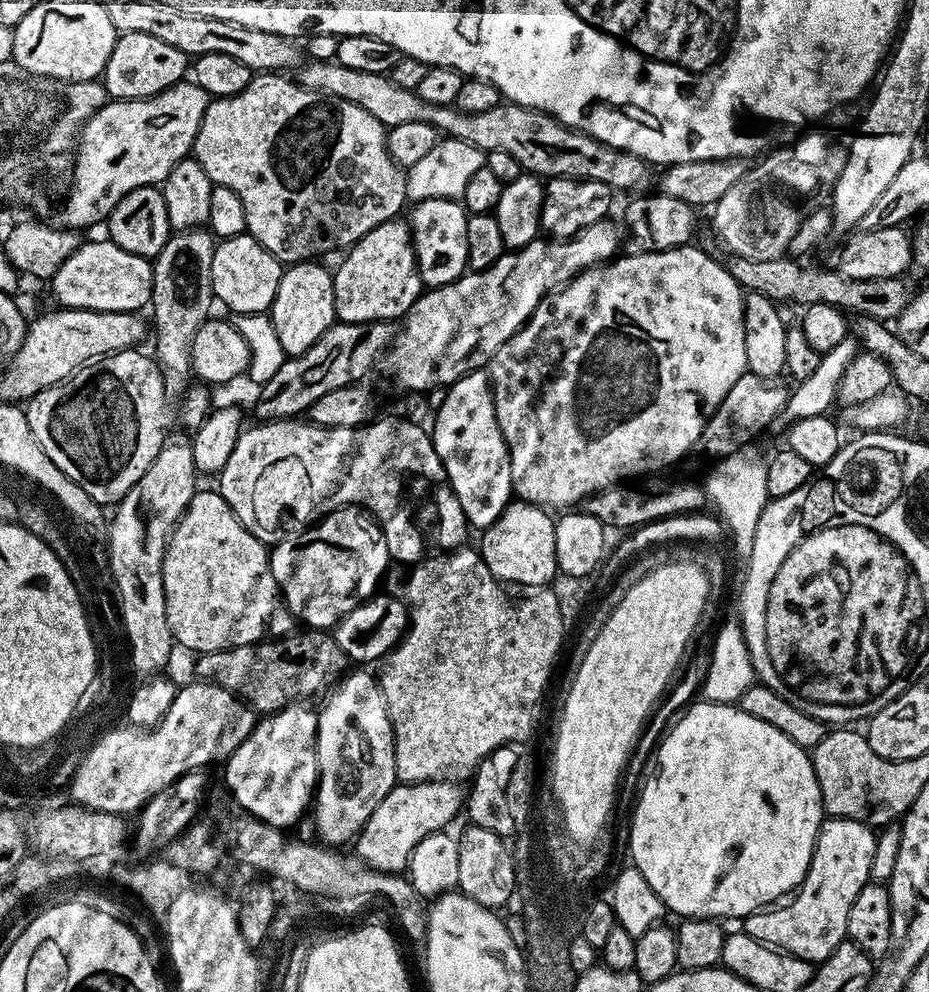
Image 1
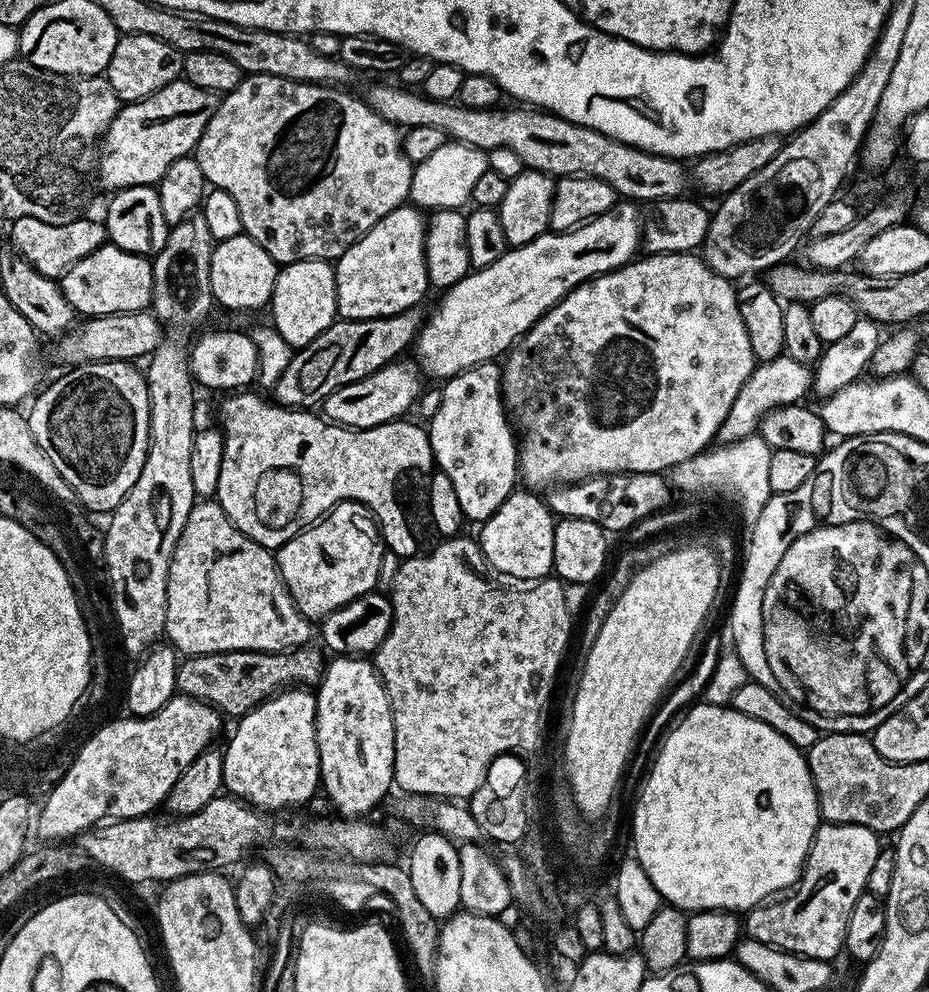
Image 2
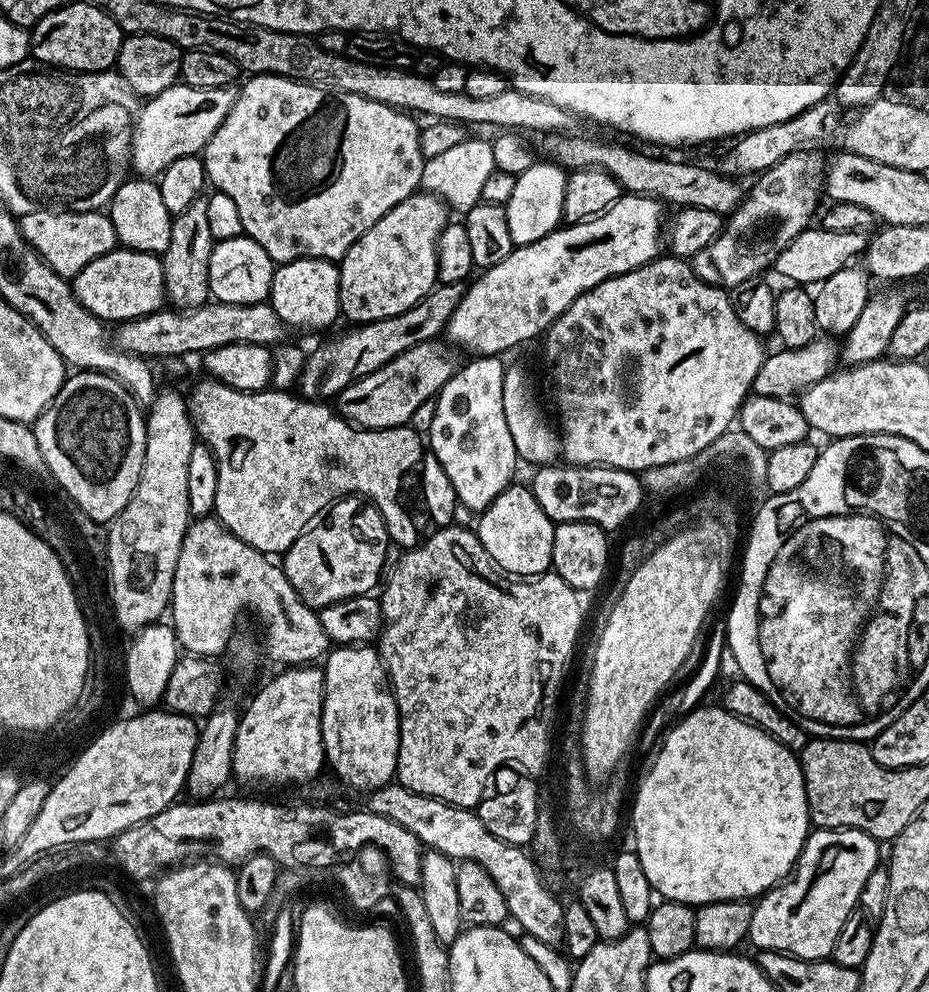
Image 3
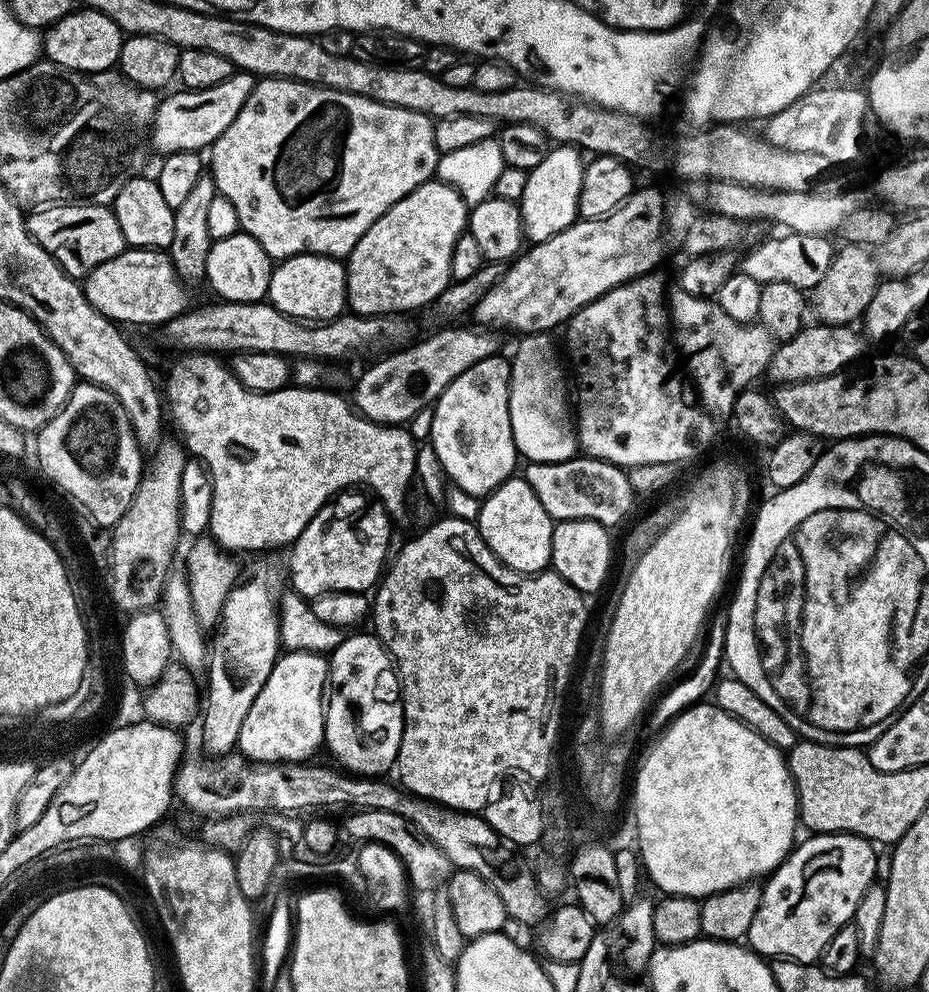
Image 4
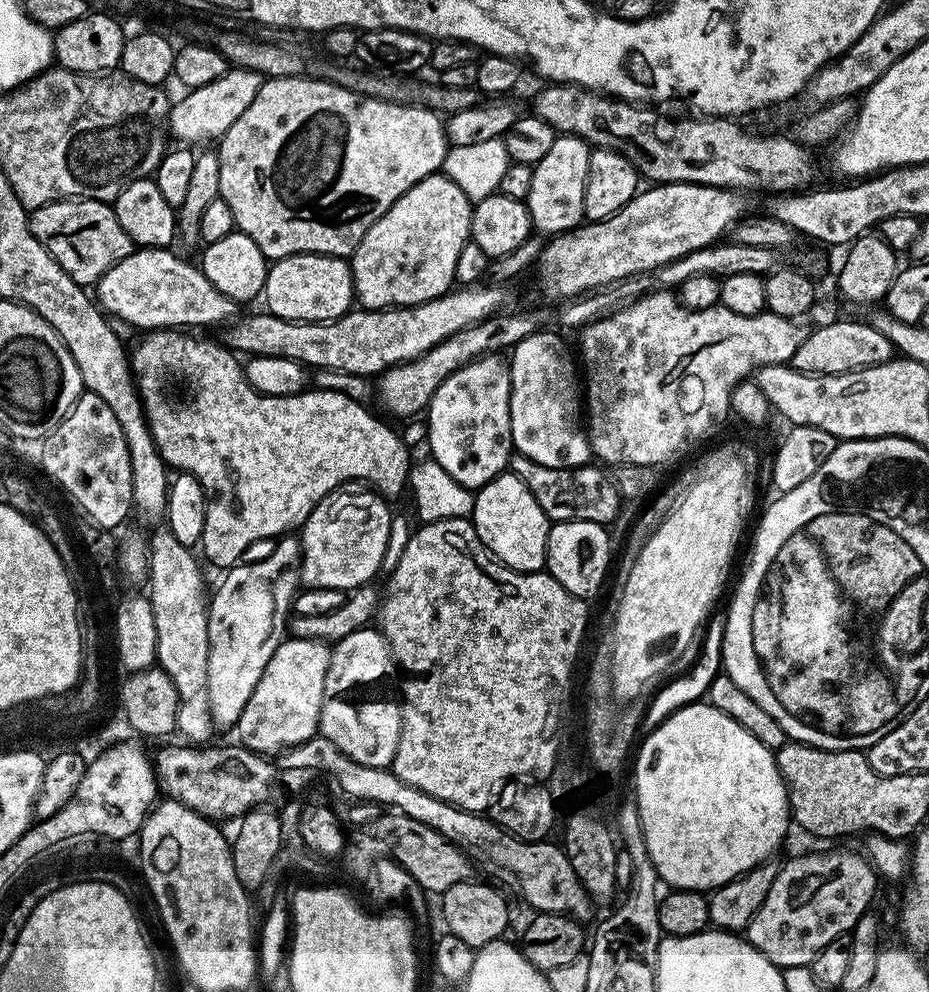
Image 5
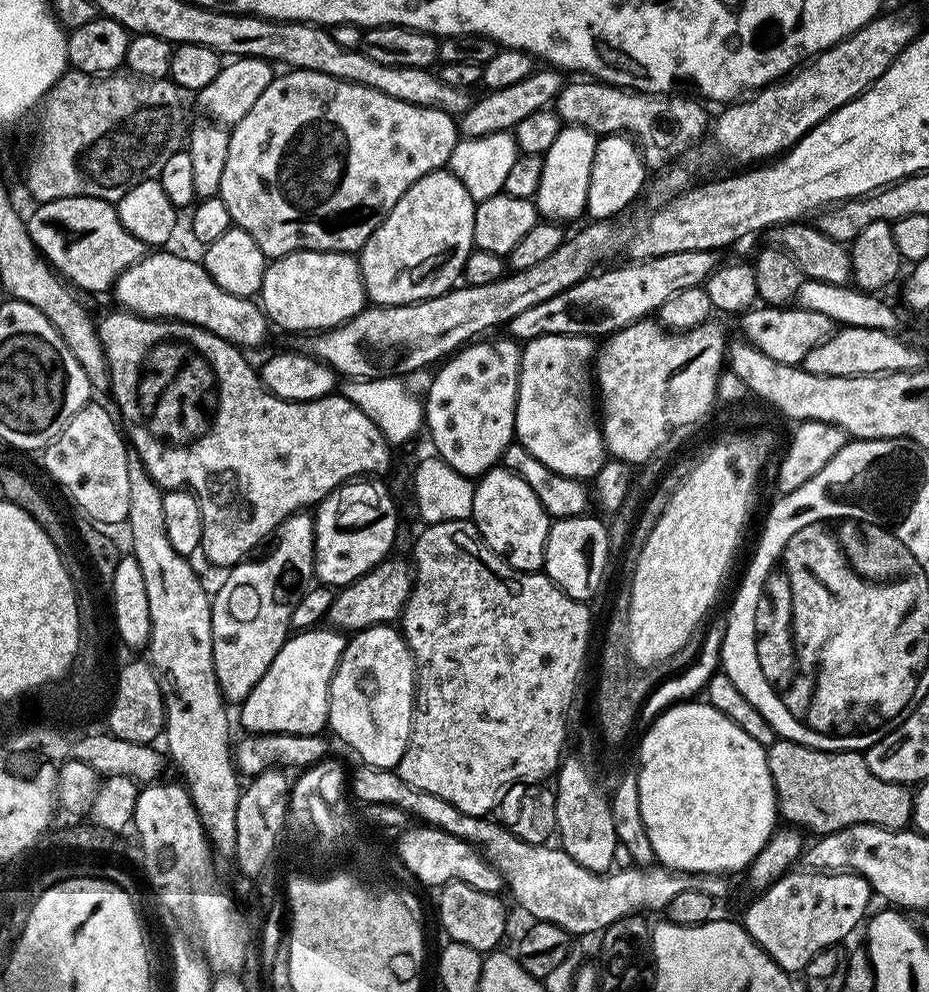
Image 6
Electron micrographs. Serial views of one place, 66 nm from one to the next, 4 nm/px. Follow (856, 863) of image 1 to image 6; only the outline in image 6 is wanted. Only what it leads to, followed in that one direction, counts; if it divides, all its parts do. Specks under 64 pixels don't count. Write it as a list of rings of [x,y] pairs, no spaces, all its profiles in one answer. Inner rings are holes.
[[[789,871],[775,880],[744,912],[742,923],[750,938],[789,974],[799,973],[824,948],[839,945],[860,924],[874,893],[856,872]]]

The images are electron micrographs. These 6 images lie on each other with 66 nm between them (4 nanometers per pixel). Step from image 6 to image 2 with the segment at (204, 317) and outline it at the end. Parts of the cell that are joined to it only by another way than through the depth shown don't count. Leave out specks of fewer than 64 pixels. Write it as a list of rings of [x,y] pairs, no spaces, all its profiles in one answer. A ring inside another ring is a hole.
[[[105,244],[75,263],[62,278],[62,287],[65,298],[77,315],[91,318],[110,313],[145,311],[153,296],[152,263],[147,257]]]

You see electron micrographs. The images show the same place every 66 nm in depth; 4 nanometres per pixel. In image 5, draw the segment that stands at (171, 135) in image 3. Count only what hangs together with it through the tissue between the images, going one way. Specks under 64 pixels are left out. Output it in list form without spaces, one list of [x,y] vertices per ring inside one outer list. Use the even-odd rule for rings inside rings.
[[[233,67],[224,73],[222,78],[210,82],[201,88],[185,91],[180,101],[171,105],[168,114],[167,131],[172,132],[180,140],[212,140],[223,136],[224,131],[238,118],[242,118],[242,110],[250,106],[260,89],[262,78],[257,72],[248,72],[245,68]]]

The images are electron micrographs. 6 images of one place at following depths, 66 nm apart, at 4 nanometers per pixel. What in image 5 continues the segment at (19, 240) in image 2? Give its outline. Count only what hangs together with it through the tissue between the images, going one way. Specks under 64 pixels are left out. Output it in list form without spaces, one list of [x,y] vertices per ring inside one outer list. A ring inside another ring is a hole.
[[[55,200],[53,204],[47,204],[41,208],[33,208],[30,212],[30,223],[34,238],[46,246],[46,250],[82,286],[95,286],[113,263],[122,261],[134,251],[132,239],[122,230],[122,226],[116,217],[116,209],[111,203],[103,200]]]

